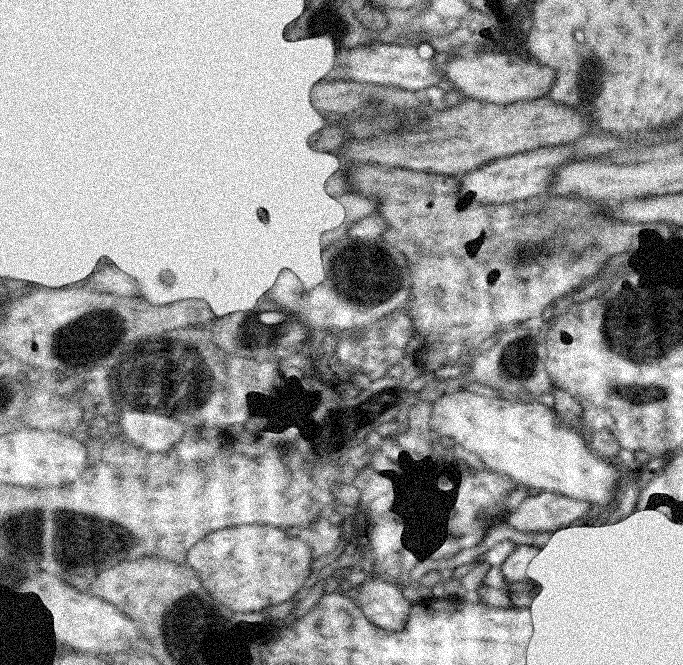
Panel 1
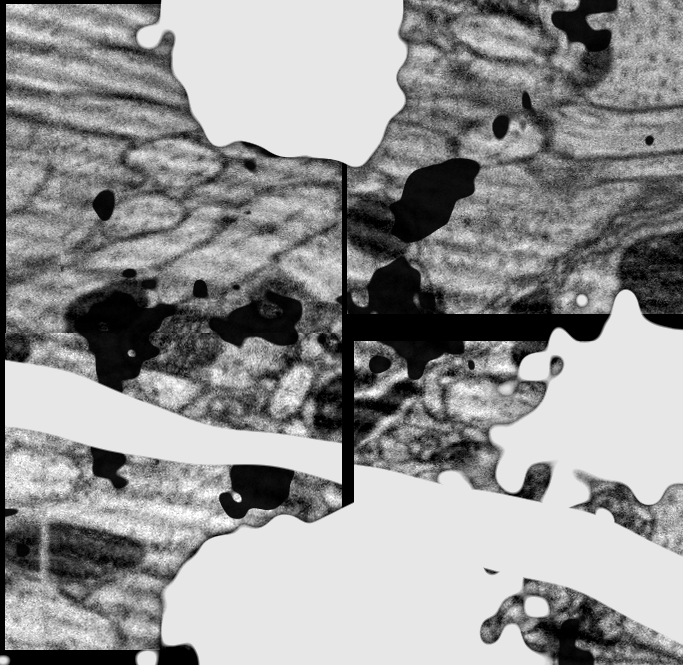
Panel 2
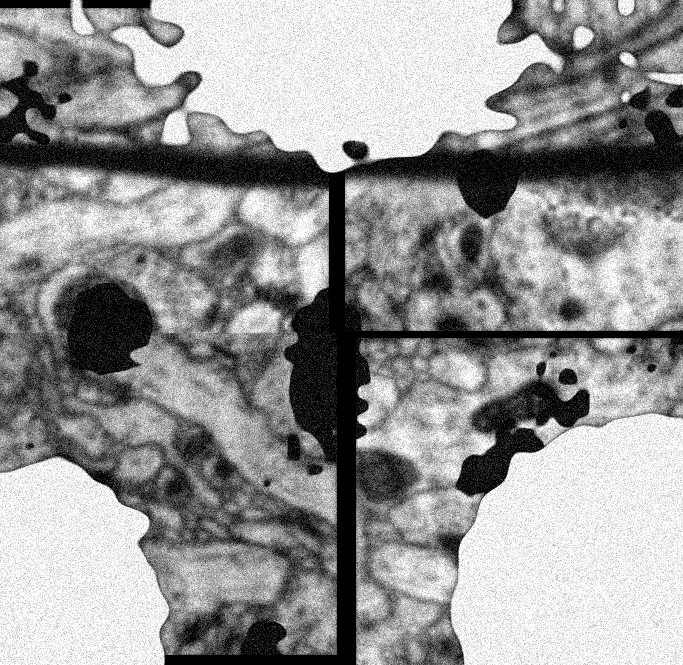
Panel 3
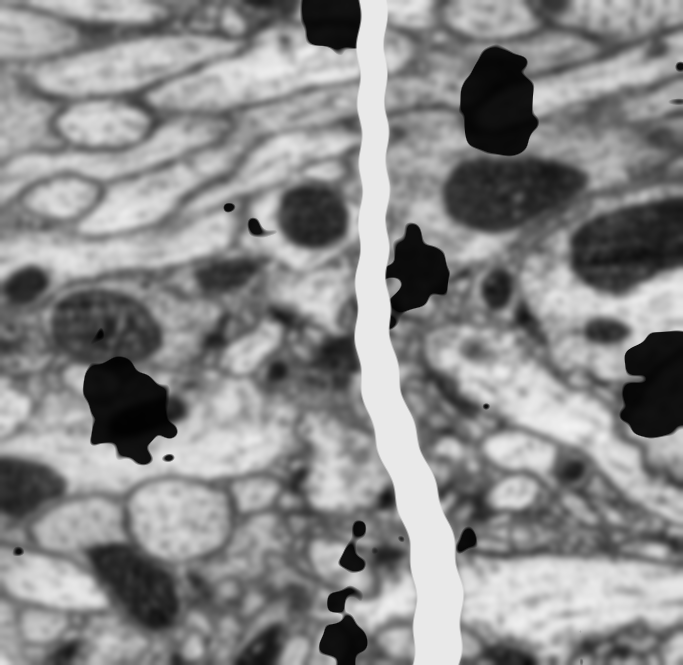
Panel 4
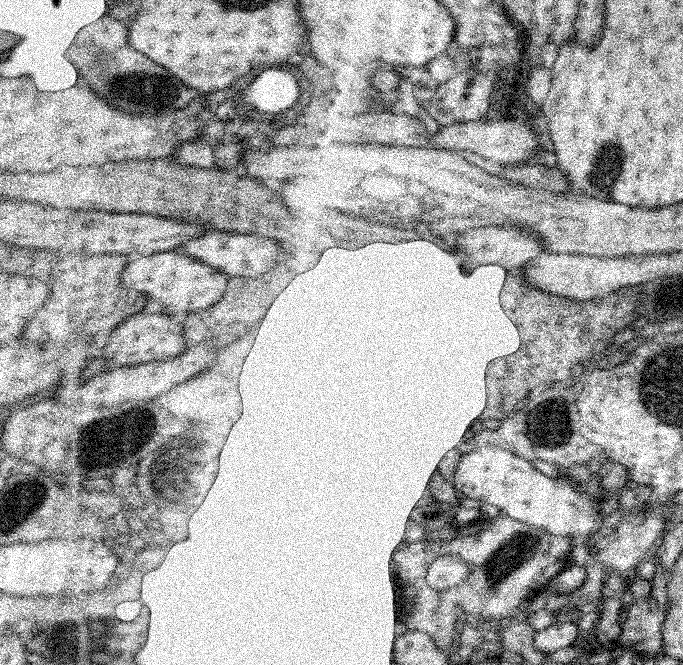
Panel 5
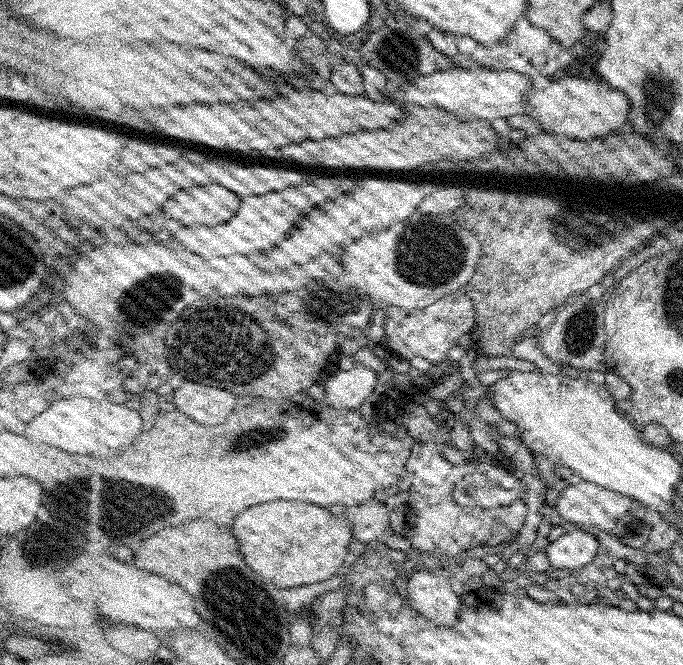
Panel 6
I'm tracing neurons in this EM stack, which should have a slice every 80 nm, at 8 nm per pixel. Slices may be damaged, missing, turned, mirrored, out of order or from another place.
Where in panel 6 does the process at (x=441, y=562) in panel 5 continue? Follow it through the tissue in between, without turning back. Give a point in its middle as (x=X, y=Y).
(x=476, y=490)

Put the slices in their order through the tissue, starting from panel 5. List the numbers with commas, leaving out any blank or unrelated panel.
5, 2, 1, 6, 4, 3

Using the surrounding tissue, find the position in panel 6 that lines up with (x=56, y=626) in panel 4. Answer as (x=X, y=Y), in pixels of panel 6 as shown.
(x=152, y=646)

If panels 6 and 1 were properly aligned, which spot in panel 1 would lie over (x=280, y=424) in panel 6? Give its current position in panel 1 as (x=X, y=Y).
(x=227, y=451)

